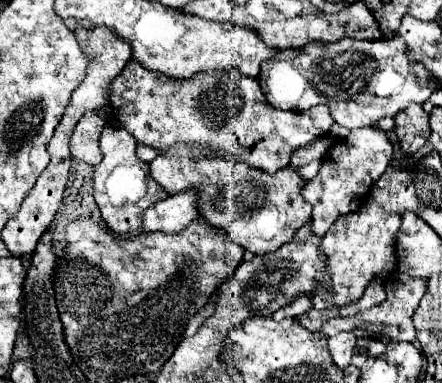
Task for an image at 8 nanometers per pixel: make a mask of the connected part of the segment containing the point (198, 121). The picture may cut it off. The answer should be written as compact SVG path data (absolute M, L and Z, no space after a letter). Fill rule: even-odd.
M128 61L124 71L112 81L112 93L110 93L110 105L118 117L118 121L124 125L124 129L134 135L134 139L140 145L152 147L160 153L172 149L176 143L194 143L196 147L204 149L208 157L226 157L232 161L244 161L250 167L260 167L262 171L276 173L290 163L290 155L306 145L312 143L316 137L326 135L334 123L330 109L324 105L312 107L308 111L292 113L292 111L280 111L274 109L262 95L258 79L242 75L234 69L220 71L220 73L200 73L192 79L170 79L160 73L152 73L144 69L138 61Z

